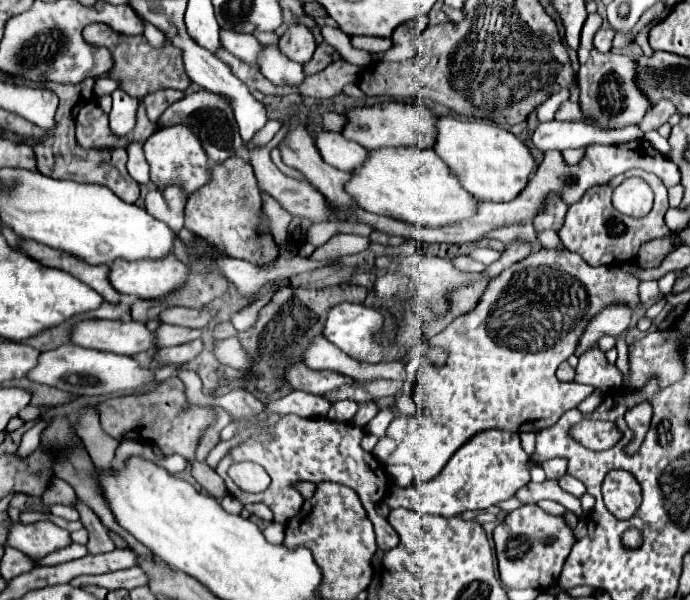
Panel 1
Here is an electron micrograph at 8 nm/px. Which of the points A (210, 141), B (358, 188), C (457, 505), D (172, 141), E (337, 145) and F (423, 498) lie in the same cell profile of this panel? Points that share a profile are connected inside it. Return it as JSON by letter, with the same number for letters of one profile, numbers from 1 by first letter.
{"A":1,"B":2,"C":3,"D":4,"E":5,"F":3}

